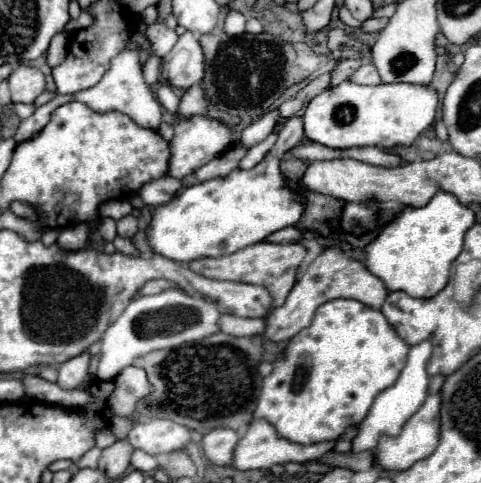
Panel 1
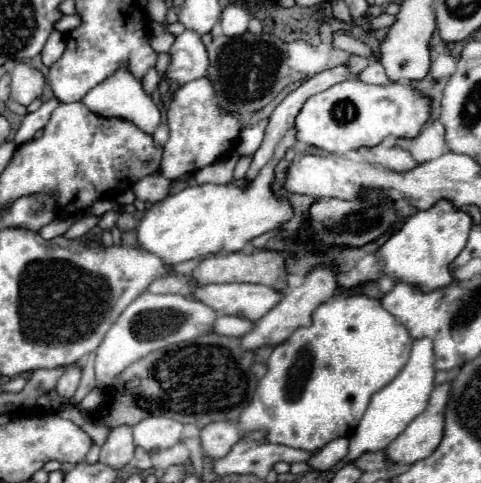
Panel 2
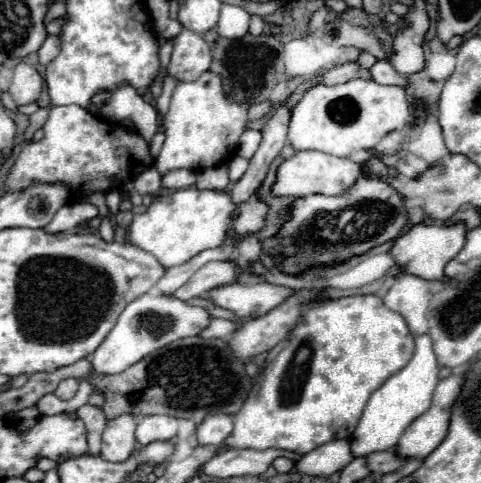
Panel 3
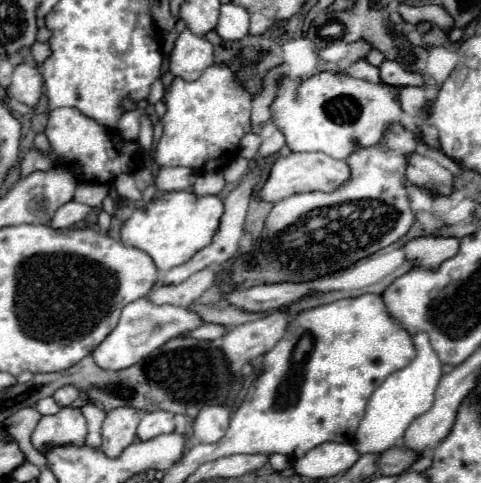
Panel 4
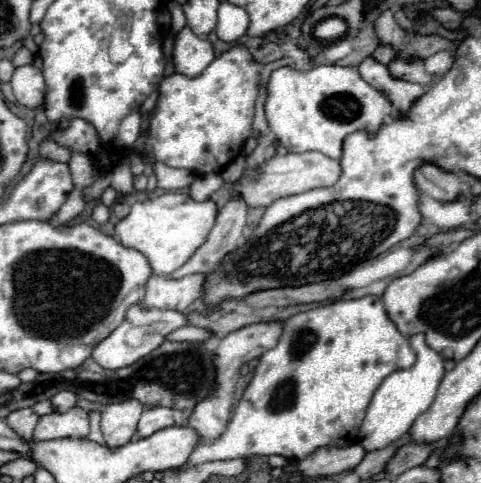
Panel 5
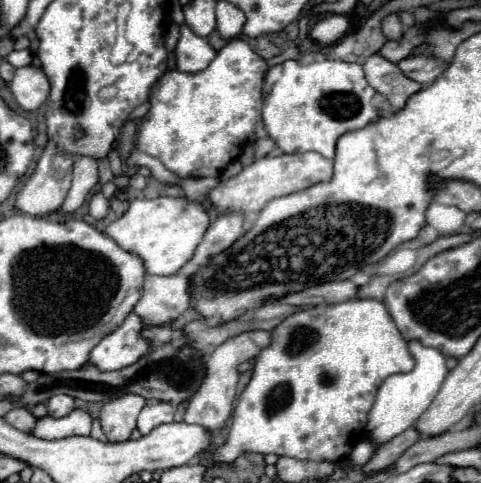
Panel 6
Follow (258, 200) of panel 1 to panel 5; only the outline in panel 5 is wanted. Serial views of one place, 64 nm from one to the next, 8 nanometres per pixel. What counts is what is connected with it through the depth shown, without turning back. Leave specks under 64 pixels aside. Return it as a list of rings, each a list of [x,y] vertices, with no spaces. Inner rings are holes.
[[[166,192],[152,200],[136,202],[132,206],[130,214],[114,226],[114,232],[122,246],[134,248],[148,258],[154,274],[170,276],[206,240],[208,232],[212,230],[216,212],[218,212],[218,208],[210,200],[194,202],[188,194]]]

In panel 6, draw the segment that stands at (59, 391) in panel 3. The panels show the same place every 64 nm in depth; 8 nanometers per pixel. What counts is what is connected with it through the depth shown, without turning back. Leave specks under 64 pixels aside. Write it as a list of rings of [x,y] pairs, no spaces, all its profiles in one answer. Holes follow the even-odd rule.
[[[60,394],[60,396],[52,396],[52,398],[48,400],[46,408],[48,408],[48,416],[56,416],[56,418],[66,416],[68,412],[74,410],[74,398],[64,396],[64,394]]]

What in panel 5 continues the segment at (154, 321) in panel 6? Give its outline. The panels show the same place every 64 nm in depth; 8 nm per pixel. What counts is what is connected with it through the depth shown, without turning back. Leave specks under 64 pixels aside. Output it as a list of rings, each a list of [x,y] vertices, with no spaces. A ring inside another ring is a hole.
[[[192,274],[178,280],[166,276],[152,276],[146,284],[146,298],[142,300],[142,306],[184,312],[196,298],[202,296],[204,278],[204,274]]]

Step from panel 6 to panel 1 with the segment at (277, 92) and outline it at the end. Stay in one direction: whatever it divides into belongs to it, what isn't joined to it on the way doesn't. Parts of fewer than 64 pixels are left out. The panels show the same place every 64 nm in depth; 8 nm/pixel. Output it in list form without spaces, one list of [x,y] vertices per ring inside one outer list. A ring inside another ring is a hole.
[[[344,80],[310,100],[304,110],[304,138],[328,148],[354,146],[410,146],[436,118],[438,94],[420,84],[378,84],[362,86]]]

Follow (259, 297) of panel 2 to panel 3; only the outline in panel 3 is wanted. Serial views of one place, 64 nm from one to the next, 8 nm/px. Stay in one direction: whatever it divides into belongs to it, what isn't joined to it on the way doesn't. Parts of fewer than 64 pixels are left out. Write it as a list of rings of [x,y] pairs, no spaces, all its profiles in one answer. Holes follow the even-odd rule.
[[[260,282],[252,286],[242,284],[228,284],[220,286],[208,292],[208,298],[226,310],[232,310],[238,318],[250,320],[264,316],[272,308],[280,306],[284,300],[288,300],[294,294],[294,290],[286,286],[276,286],[270,282]]]

